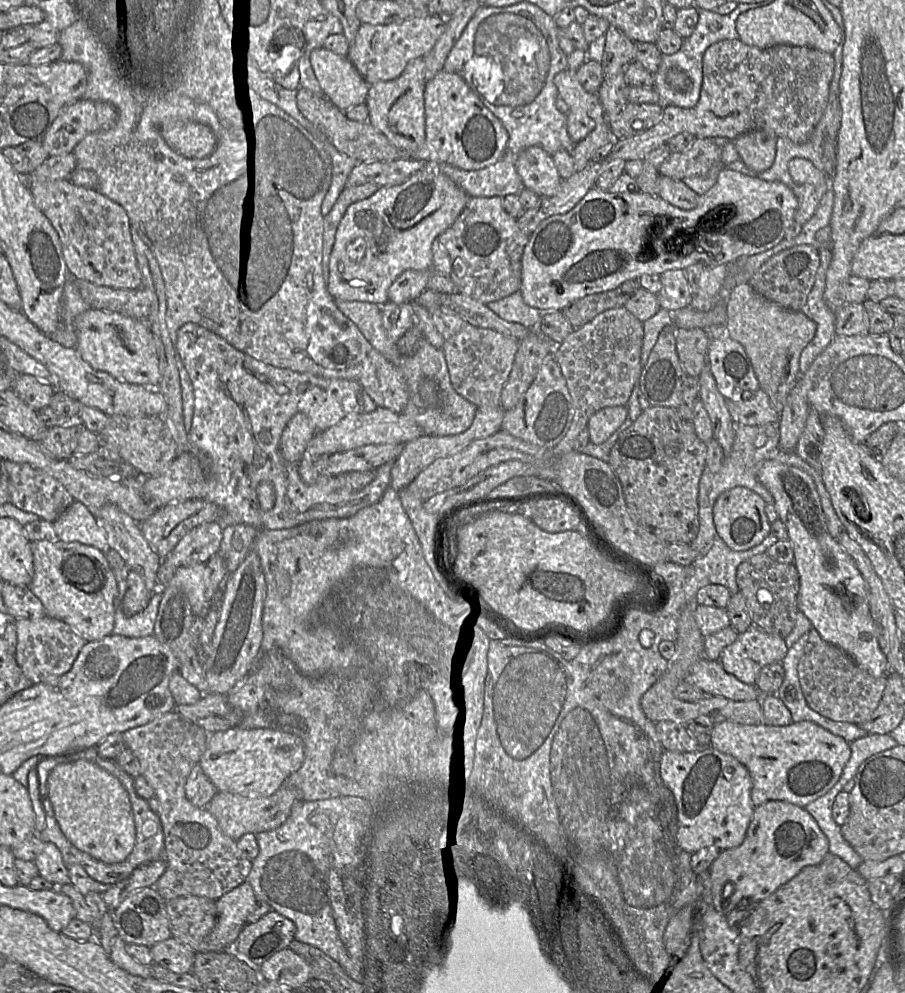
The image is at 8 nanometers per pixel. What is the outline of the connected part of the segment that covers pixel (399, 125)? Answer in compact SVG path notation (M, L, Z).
M424 57L414 58L397 78L369 85L365 101L369 111L368 122L384 134L391 144L408 152L420 149L425 141L424 90L427 81L424 72Z

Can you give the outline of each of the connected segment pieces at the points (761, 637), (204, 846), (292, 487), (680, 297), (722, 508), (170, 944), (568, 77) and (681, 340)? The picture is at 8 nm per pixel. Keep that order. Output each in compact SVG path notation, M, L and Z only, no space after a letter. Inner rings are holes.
M751 625L745 632L739 633L732 644L723 649L719 661L727 673L743 683L755 685L760 670L768 664L781 662L788 649L785 638Z
M169 712L146 725L127 730L123 733L126 747L137 756L141 775L154 791L160 803L159 818L164 835L164 852L162 859L166 863L165 872L155 883L154 888L166 901L180 896L199 896L217 900L227 892L244 883L251 871L252 861L247 859L237 843L225 835L215 817L207 808L194 806L186 797L185 784L191 770L199 764L210 734L202 727L179 713Z
M194 323L180 327L175 348L193 387L193 415L188 432L190 450L207 457L207 494L204 499L219 506L221 511L217 523L222 529L240 523L257 529L283 529L313 520L346 518L378 502L389 488L393 462L377 467L374 479L361 490L348 491L345 490L345 479L341 474L321 477L313 484L304 483L298 473L297 463L285 461L279 450L283 430L297 413L309 418L315 434L349 415L374 411L376 403L358 382L275 367L236 349L220 336ZM264 481L271 483L273 488L274 504L270 510L262 510L257 499L256 488Z
M668 270L659 276L662 288L656 296L660 308L676 311L691 305L693 294L684 270Z
M734 487L723 492L713 506L713 522L726 545L735 551L745 551L760 544L769 534L770 525L765 513L766 502L745 487Z
M174 938L161 941L150 947L153 963L177 974L192 971L196 952Z
M570 69L559 72L554 77L554 84L558 91L558 97L562 98L567 106L567 131L573 143L584 139L601 121L606 120L604 109L600 103L598 94L588 93L580 84L576 77L576 71Z
M675 329L676 351L679 361L688 376L698 379L707 363L707 348L710 334L702 329Z

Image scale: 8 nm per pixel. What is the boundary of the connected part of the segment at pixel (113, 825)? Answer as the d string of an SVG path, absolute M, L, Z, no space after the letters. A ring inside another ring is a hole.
M78 760L57 765L47 783L54 817L77 849L110 864L130 855L136 842L135 822L129 795L116 777L95 763Z

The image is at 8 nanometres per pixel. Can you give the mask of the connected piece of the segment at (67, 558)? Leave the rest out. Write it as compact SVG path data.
M31 542L34 574L30 590L42 602L46 614L68 624L86 642L112 634L118 585L104 553L79 542Z

